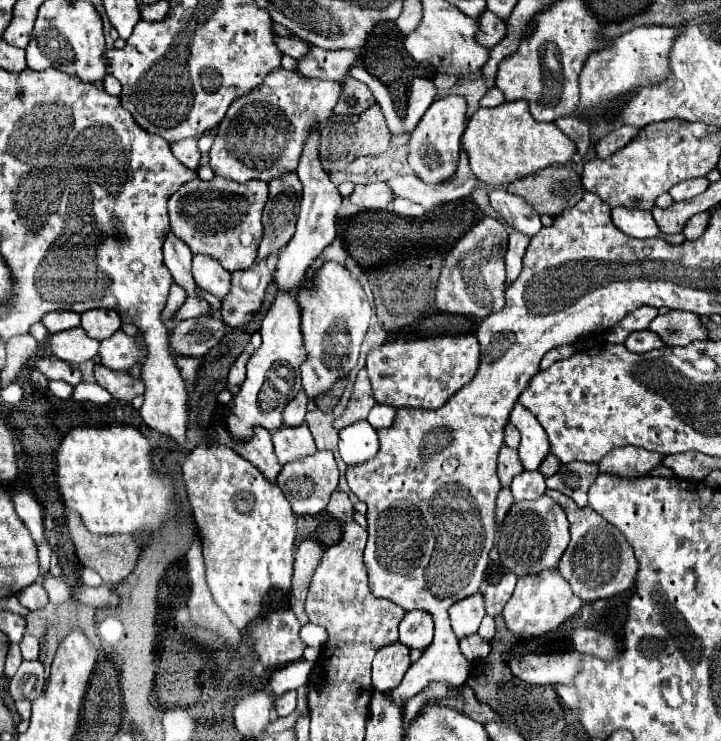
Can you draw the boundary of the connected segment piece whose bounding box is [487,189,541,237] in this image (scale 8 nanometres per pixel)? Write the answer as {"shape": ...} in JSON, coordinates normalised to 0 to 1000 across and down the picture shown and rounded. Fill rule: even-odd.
{"shape":[[[681,255],[675,260],[675,266],[681,271],[681,279],[698,293],[698,298],[706,306],[712,306],[734,320],[739,320],[750,312],[748,287],[739,285],[739,279],[734,279],[734,274],[728,274],[728,269],[709,263],[700,255]]]}

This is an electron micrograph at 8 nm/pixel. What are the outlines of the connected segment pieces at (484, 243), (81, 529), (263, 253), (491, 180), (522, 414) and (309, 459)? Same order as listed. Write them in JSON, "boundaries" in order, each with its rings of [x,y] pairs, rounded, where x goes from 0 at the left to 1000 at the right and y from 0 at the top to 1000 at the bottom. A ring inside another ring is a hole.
{"boundaries":[[[[670,293],[659,301],[620,341],[606,382],[603,412],[612,422],[631,422],[656,430],[673,430],[681,422],[695,420],[700,409],[703,371],[700,371],[700,339],[703,339],[703,306],[700,301]]],[[[101,692],[101,695],[96,698],[93,709],[96,709],[98,727],[101,727],[101,733],[104,733],[107,754],[112,757],[112,762],[126,765],[129,771],[135,771],[148,789],[165,787],[168,781],[173,781],[173,779],[179,776],[179,771],[184,771],[184,760],[190,757],[193,738],[190,738],[190,733],[184,730],[182,722],[157,722],[157,725],[129,722],[129,719],[123,719],[123,717],[118,714],[118,709],[112,706],[112,698],[110,698],[107,692]]],[[[401,231],[373,247],[373,271],[365,285],[368,320],[359,333],[356,352],[393,336],[409,314],[412,285],[417,271],[417,244],[409,231]]],[[[700,136],[698,142],[684,144],[684,147],[662,147],[648,166],[639,193],[642,193],[642,204],[650,209],[653,231],[673,250],[700,250],[700,247],[706,250],[761,223],[784,223],[798,206],[798,193],[770,166],[745,166],[734,155],[728,136]]],[[[714,544],[706,571],[714,574],[723,584],[723,601],[720,601],[720,622],[725,633],[742,636],[756,614],[761,611],[761,592],[750,571],[742,565],[742,560],[728,552],[723,544]]],[[[440,609],[434,614],[404,622],[393,628],[393,636],[384,644],[384,655],[393,663],[395,673],[404,679],[409,695],[440,695],[451,690],[459,665],[467,660],[467,652],[470,652],[470,633],[459,609]]]]}

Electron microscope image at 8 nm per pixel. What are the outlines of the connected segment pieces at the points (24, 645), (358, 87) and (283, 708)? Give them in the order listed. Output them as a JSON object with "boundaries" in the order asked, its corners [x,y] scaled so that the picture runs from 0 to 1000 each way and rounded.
{"boundaries":[[[[35,857],[32,865],[29,865],[29,881],[32,881],[32,889],[51,889],[54,887],[54,865],[43,857]]],[[[479,104],[476,115],[473,115],[473,128],[470,136],[462,147],[462,152],[490,152],[498,155],[501,150],[506,150],[506,144],[517,142],[520,131],[512,123],[512,117],[490,104]]],[[[401,933],[401,935],[395,935],[390,943],[381,946],[381,957],[384,957],[387,968],[395,968],[395,965],[406,962],[409,954],[412,954],[412,935],[409,935],[409,933]]]]}

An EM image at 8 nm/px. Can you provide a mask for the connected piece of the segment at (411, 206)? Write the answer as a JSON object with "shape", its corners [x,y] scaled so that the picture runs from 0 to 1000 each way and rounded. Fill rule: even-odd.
{"shape":[[[548,269],[545,282],[548,282],[548,287],[553,287],[559,293],[584,293],[589,287],[587,279],[581,279],[578,274],[573,274],[567,269]]]}

